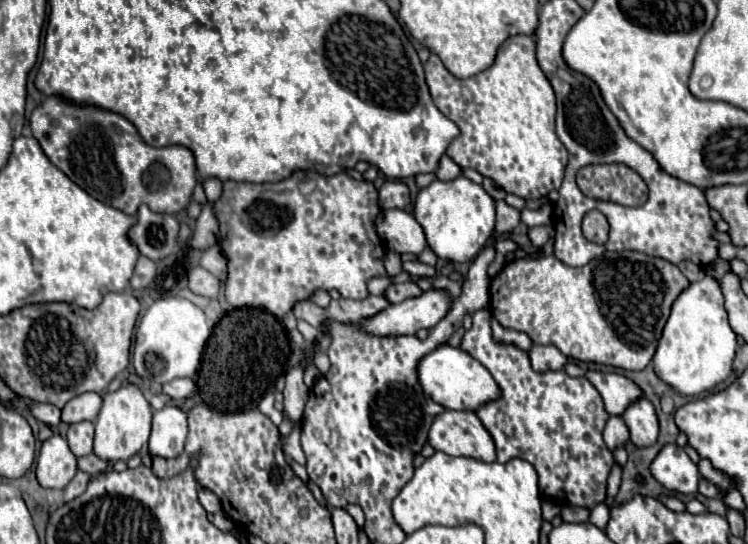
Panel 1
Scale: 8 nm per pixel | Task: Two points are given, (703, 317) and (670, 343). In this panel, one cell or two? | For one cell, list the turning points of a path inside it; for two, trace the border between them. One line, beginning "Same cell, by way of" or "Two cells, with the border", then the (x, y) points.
Same cell, by way of (694, 340)

